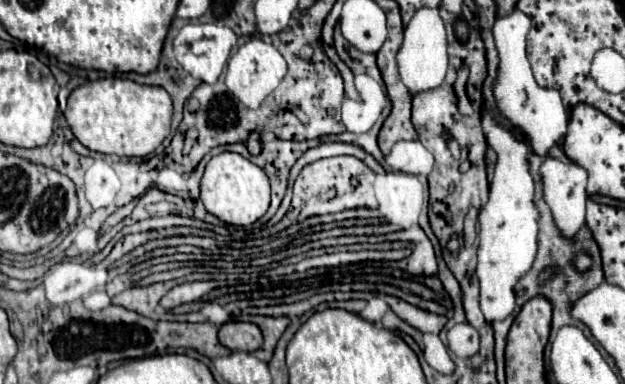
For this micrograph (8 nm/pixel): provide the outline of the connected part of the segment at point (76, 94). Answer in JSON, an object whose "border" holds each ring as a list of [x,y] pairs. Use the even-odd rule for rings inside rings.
{"border":[[[104,77],[76,87],[68,97],[64,117],[74,137],[90,151],[106,155],[146,157],[170,133],[173,103],[166,89],[138,85],[122,77]]]}

